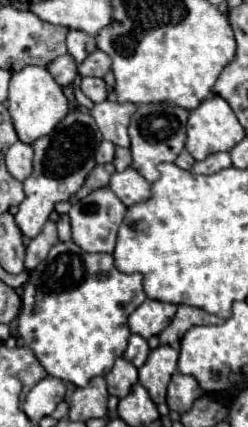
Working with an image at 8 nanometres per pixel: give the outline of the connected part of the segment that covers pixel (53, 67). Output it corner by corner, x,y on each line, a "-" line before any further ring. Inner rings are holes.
65,54
65,56
59,56
53,62
49,62
47,70
51,72
51,76
55,78
55,82
59,86
67,86
77,74
77,64
73,62
73,58
69,54

